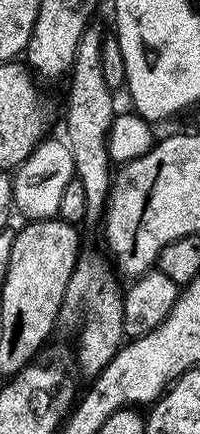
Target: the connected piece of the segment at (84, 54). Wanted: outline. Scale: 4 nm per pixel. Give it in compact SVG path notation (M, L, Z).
M88 27L81 35L81 43L77 43L77 55L75 62L71 65L69 82L71 86L67 89L67 134L65 140L69 151L73 155L73 167L76 178L85 187L85 207L87 208L86 220L98 222L107 208L107 197L111 193L111 182L113 180L113 162L107 146L107 136L110 127L114 123L117 114L113 91L105 83L105 71L101 71L102 47L105 40L95 27Z

